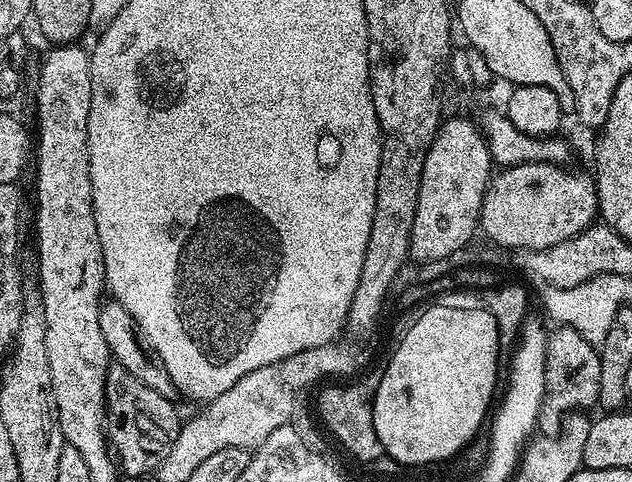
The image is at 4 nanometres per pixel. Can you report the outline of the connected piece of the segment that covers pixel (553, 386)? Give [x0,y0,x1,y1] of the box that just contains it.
[536,326,601,439]

